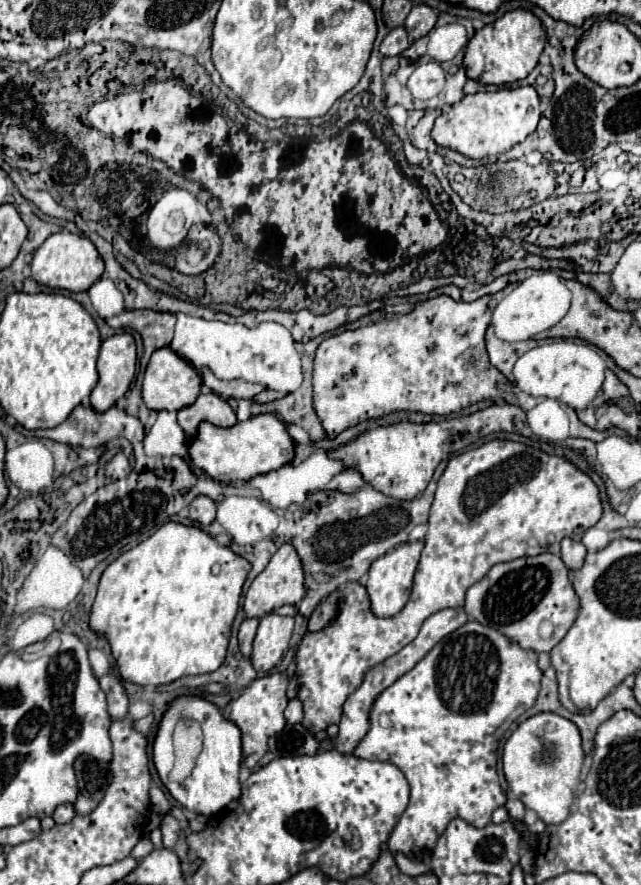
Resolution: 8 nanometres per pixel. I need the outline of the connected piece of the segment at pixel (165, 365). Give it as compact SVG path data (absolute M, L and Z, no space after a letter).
M166 347L154 351L150 357L148 371L144 373L144 381L142 381L142 399L146 407L154 411L180 411L196 401L196 397L200 395L200 385L202 379L194 371L194 367Z

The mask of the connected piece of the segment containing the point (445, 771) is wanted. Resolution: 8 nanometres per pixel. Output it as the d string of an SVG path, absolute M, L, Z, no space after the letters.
M468 621L462 629L436 643L412 671L376 697L370 709L370 729L352 755L390 761L404 771L410 783L410 803L390 835L390 853L404 853L410 859L416 859L422 851L430 853L436 839L454 817L462 817L474 827L484 827L490 823L492 811L506 803L506 793L496 773L498 741L508 729L506 723L514 719L514 715L520 717L530 709L538 697L542 671L536 661L538 657L534 651L522 649L496 629L478 625L478 621Z

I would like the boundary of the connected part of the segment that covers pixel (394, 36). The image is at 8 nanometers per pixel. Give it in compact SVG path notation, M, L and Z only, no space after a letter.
M396 27L392 33L386 35L386 39L380 45L380 55L382 57L396 57L404 53L410 47L410 39L404 27Z

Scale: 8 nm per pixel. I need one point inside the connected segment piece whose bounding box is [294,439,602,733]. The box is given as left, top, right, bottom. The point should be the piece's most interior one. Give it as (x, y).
(504, 500)

